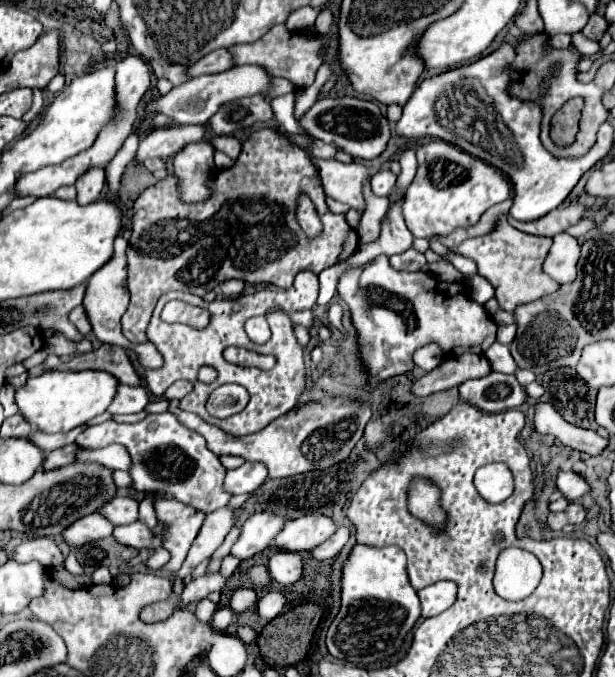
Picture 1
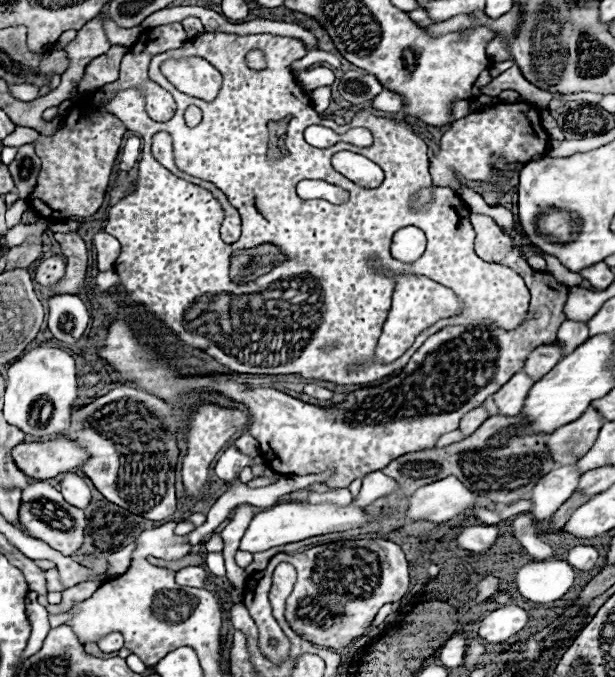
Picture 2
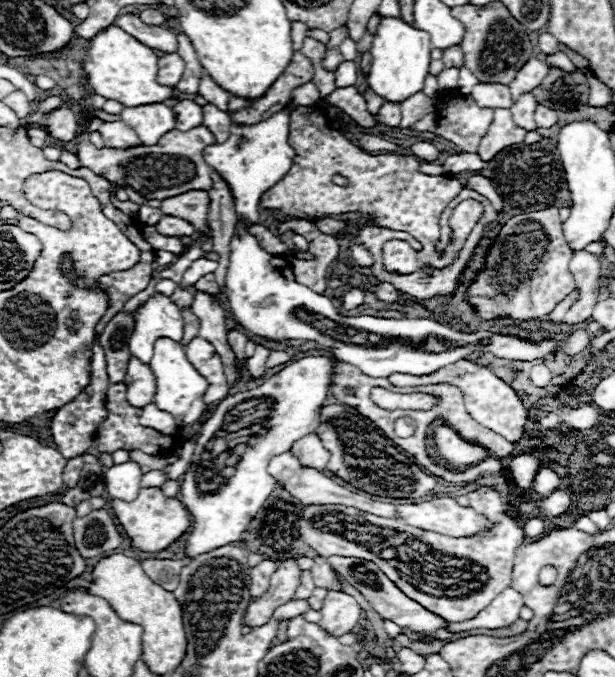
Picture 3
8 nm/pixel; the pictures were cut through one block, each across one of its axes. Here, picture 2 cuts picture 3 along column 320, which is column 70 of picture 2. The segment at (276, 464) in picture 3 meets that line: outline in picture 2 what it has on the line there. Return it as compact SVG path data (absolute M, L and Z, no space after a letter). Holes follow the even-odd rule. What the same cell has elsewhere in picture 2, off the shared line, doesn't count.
M66 472L66 478L62 480L62 488L60 488L64 500L80 510L84 510L90 504L90 488L86 486L86 482L76 476L74 472Z

